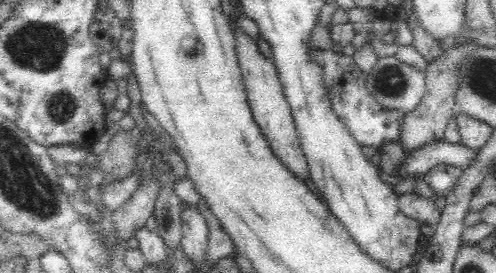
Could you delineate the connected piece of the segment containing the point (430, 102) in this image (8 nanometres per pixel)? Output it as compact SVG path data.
M473 41L462 43L460 47L452 47L452 49L446 49L446 51L442 50L438 59L428 63L428 67L424 71L426 91L424 91L420 103L412 111L405 114L404 121L400 126L400 137L398 137L400 141L398 141L398 144L404 151L416 150L428 143L444 139L446 124L457 109L455 95L461 80L459 65L466 59L470 51L478 46L480 45L473 43Z

